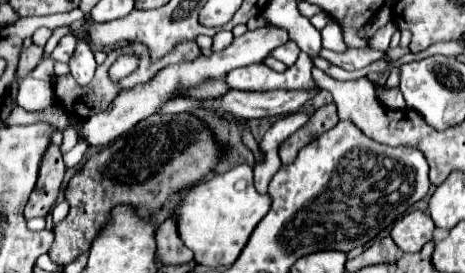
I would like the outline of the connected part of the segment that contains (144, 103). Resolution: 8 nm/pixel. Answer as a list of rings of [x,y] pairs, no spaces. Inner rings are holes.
[[[266,24],[258,30],[248,30],[244,36],[240,38],[234,38],[234,42],[222,50],[222,52],[214,52],[210,58],[206,56],[200,56],[196,58],[194,62],[182,62],[182,64],[174,64],[174,66],[166,66],[150,84],[144,84],[144,86],[136,86],[132,90],[126,90],[122,92],[106,110],[98,112],[98,114],[92,114],[88,118],[82,120],[82,130],[80,130],[80,136],[88,142],[90,148],[102,148],[110,142],[114,142],[116,138],[120,138],[124,132],[128,132],[132,126],[136,126],[140,120],[156,114],[156,110],[164,104],[164,102],[170,102],[176,98],[176,92],[180,92],[180,88],[190,88],[190,86],[196,86],[208,78],[214,78],[214,80],[220,80],[224,78],[230,70],[234,68],[240,68],[240,66],[248,66],[248,64],[254,64],[254,62],[262,62],[274,48],[286,44],[290,38],[288,38],[288,30],[284,28],[278,28],[274,24]]]

